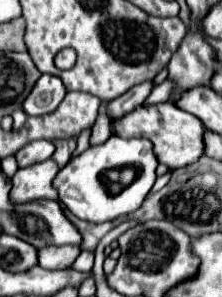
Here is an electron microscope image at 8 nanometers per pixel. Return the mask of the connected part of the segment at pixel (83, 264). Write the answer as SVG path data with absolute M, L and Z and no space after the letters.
M81 250L81 254L79 254L77 260L73 262L73 268L75 268L77 272L91 272L91 268L93 268L93 252Z

